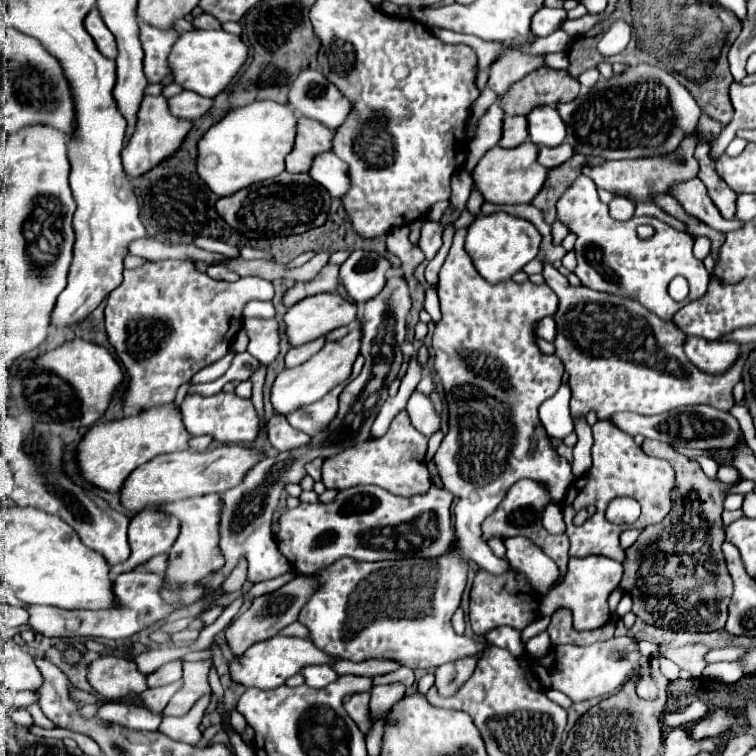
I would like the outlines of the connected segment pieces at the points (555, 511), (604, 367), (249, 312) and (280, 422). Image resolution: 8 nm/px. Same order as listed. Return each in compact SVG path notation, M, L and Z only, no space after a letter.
M549 504L543 512L543 526L551 532L551 534L563 534L565 532L565 524L563 524L563 514L561 508L556 504Z
M543 262L543 278L547 286L559 296L559 308L553 314L553 320L557 324L557 334L553 344L555 344L555 356L561 358L565 370L569 372L569 386L573 392L571 396L573 418L587 414L589 410L595 410L597 416L605 420L611 414L625 410L641 416L655 416L687 404L709 404L709 406L717 406L719 410L729 410L735 404L731 390L741 380L741 368L745 364L745 356L755 344L743 346L741 358L723 376L709 376L697 370L685 356L683 344L687 336L677 328L673 320L657 318L657 314L645 310L645 306L641 306L633 298L617 298L615 294L587 290L585 286L573 288L567 282L567 278L559 274L553 264L547 262Z
M249 302L245 306L245 318L273 318L275 308L271 302Z
M283 416L271 418L267 430L269 430L269 440L271 440L273 448L277 448L279 452L297 448L301 444L307 444L307 440L309 440L309 436L305 432L295 430Z

